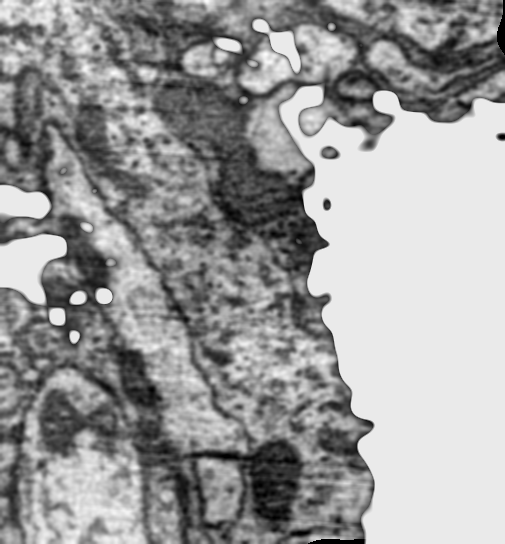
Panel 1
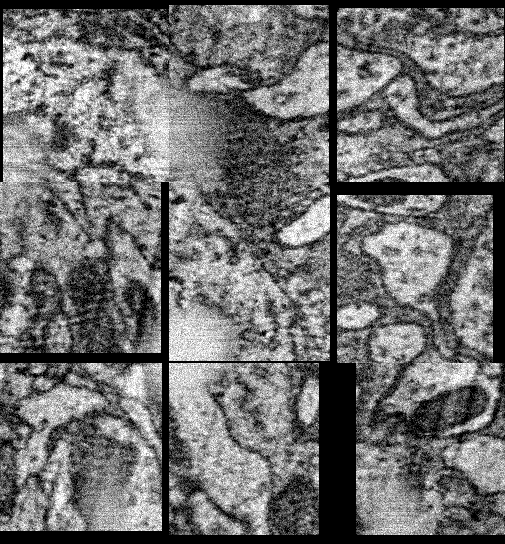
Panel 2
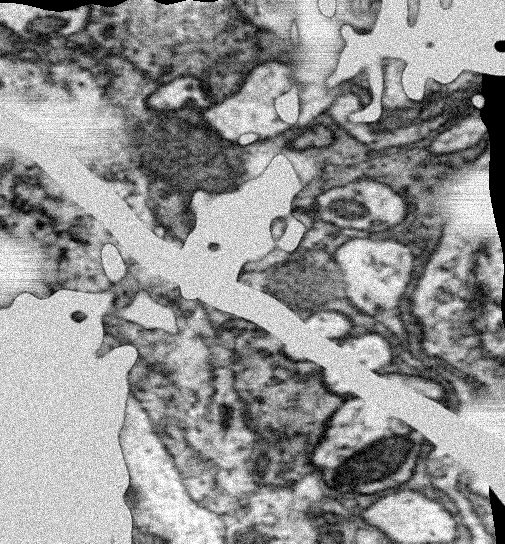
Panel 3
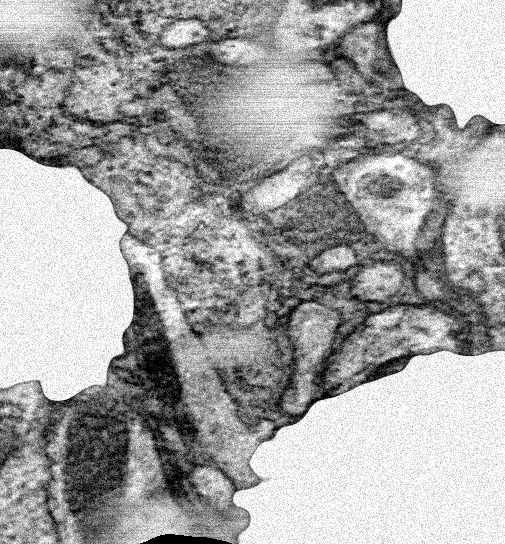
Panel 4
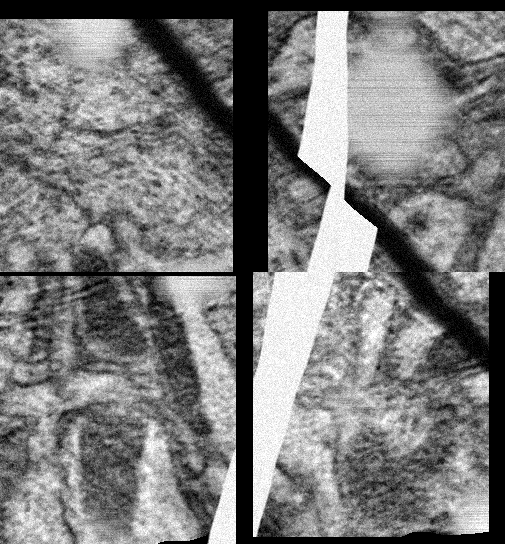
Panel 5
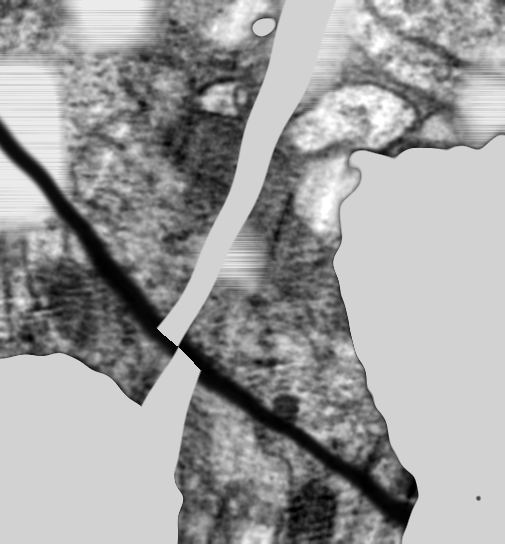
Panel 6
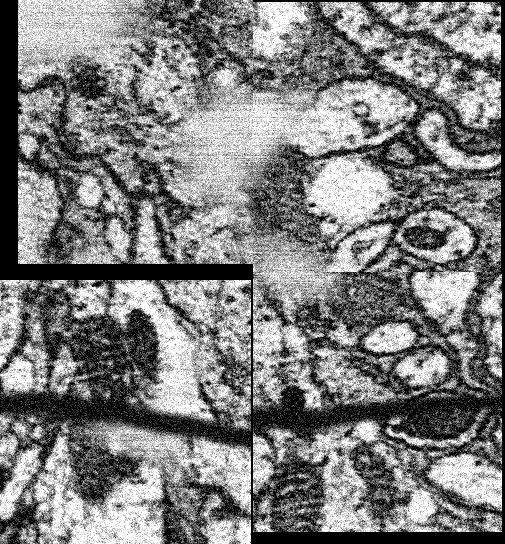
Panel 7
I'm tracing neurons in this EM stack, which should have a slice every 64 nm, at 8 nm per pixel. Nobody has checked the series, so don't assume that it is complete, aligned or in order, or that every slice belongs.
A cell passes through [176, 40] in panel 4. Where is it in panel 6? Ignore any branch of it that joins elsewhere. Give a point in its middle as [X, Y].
[219, 97]

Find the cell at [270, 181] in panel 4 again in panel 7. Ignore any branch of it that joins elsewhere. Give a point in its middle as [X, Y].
[359, 250]

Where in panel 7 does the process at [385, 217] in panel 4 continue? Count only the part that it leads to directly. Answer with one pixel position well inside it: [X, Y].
[442, 288]

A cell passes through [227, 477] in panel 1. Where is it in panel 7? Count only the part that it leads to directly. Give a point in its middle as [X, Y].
[226, 535]

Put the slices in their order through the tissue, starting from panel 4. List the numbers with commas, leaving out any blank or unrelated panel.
4, 5, 2, 3, 7, 6, 1

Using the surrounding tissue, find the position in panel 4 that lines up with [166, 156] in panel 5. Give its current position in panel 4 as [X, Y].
[160, 149]

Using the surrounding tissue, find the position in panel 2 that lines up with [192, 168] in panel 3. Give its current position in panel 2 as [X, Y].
[242, 144]

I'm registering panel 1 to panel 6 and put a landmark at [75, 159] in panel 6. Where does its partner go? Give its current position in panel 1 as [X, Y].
[85, 133]

